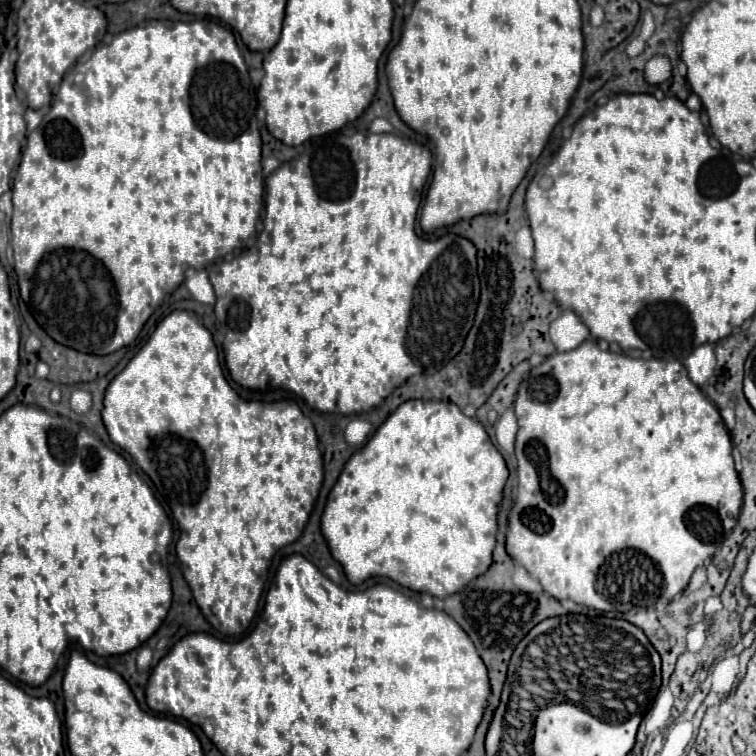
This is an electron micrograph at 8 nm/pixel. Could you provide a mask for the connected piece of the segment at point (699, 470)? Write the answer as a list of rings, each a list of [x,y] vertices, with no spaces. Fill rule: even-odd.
[[[585,340],[579,348],[571,352],[555,352],[543,364],[531,368],[527,380],[519,386],[515,416],[519,422],[515,442],[519,490],[509,512],[507,554],[517,566],[523,566],[533,578],[537,578],[545,592],[557,600],[573,600],[603,612],[627,612],[631,608],[647,608],[661,600],[671,600],[687,588],[693,570],[713,556],[715,546],[723,542],[737,524],[735,516],[743,504],[743,490],[731,456],[731,438],[715,404],[709,402],[699,386],[689,380],[687,370],[679,360],[641,360],[640,357],[601,349],[593,340]]]

